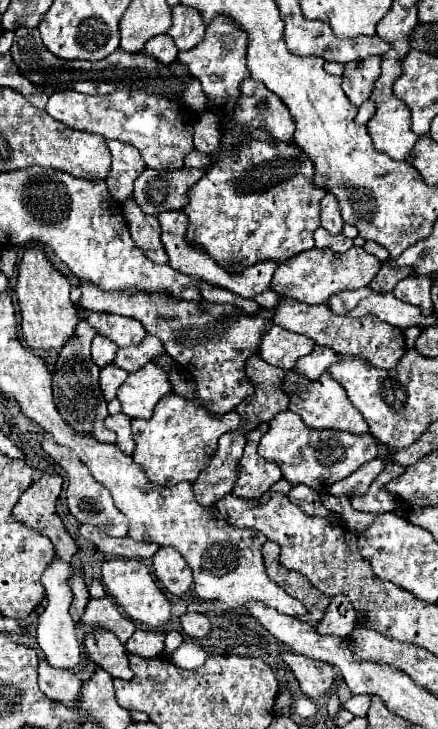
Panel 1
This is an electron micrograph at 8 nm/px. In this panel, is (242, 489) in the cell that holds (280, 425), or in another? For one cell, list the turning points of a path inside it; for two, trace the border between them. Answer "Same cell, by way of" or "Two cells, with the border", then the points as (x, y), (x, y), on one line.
Two cells, with the border (269, 423), (268, 432), (261, 438), (258, 453), (265, 460), (276, 462), (280, 466), (283, 477)

